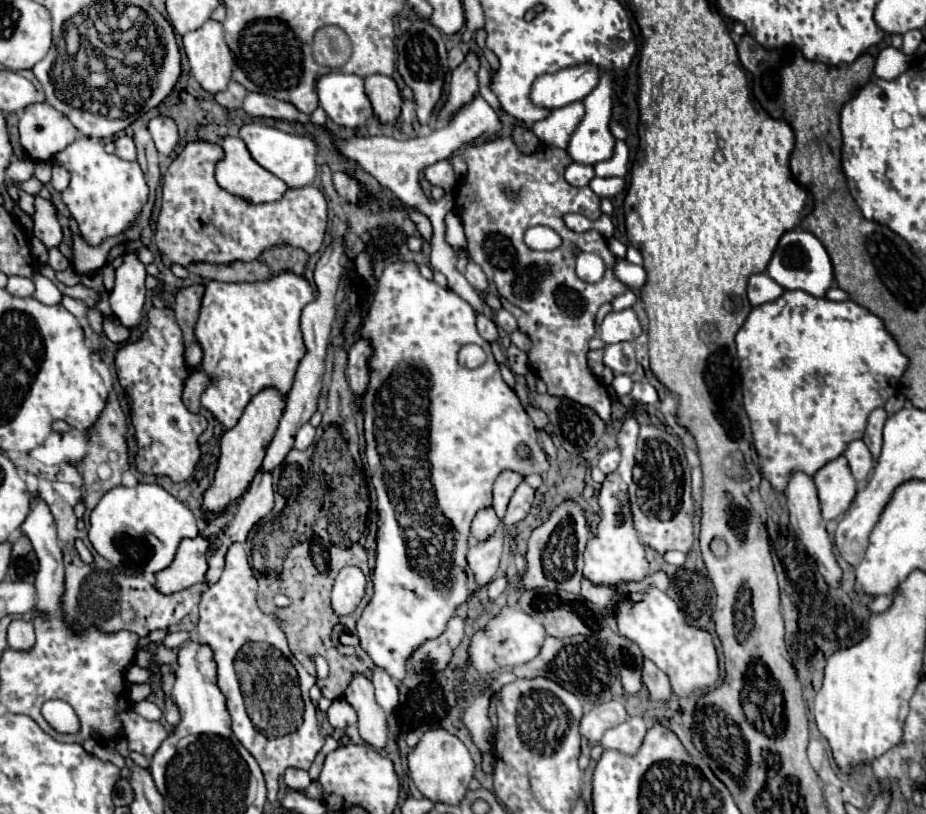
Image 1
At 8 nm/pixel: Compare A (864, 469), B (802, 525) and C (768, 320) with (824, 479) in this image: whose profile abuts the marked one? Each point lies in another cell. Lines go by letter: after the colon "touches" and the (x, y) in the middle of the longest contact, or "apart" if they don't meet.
A: touches (850, 470)
B: touches (819, 501)
C: touches (826, 463)

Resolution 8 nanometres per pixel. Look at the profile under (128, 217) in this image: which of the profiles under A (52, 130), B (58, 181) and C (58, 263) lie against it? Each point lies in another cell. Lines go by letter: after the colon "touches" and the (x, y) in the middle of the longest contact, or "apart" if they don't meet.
A: touches (63, 150)
B: touches (66, 170)
C: apart

